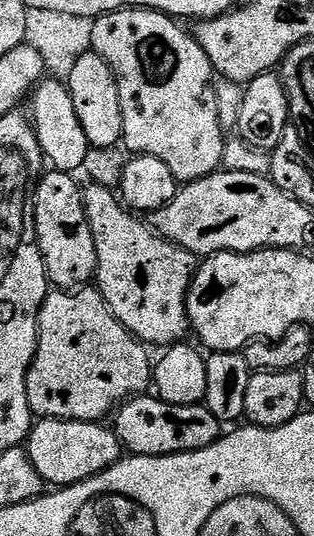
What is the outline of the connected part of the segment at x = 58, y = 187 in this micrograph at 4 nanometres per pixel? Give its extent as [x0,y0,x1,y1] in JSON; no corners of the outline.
[33,170,97,289]

